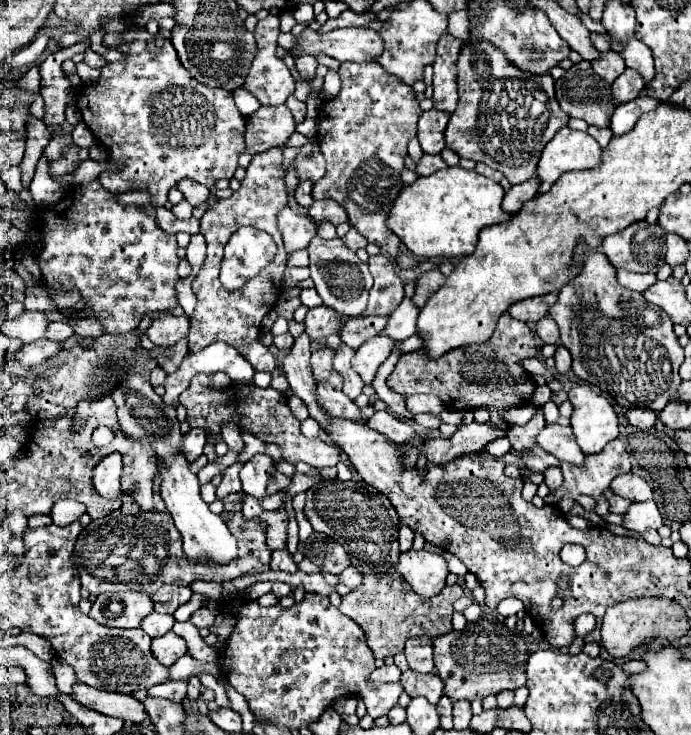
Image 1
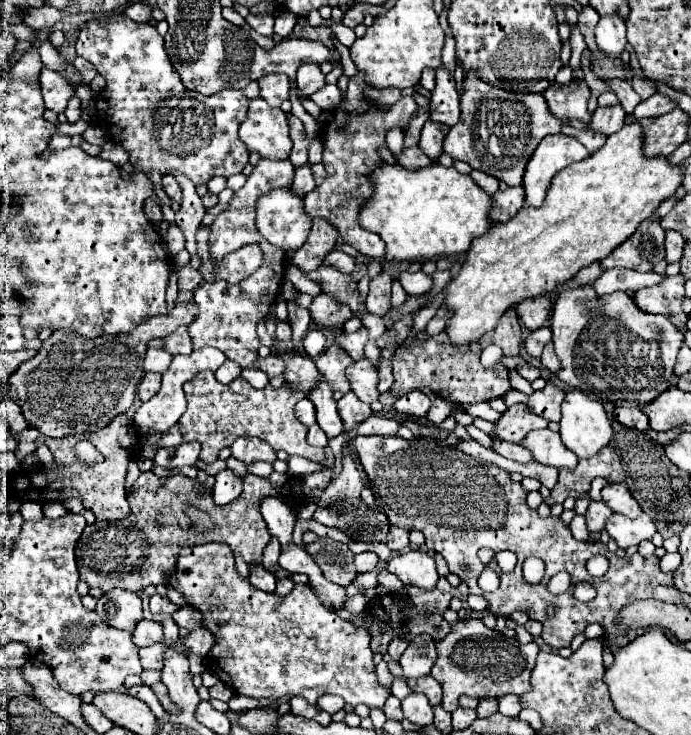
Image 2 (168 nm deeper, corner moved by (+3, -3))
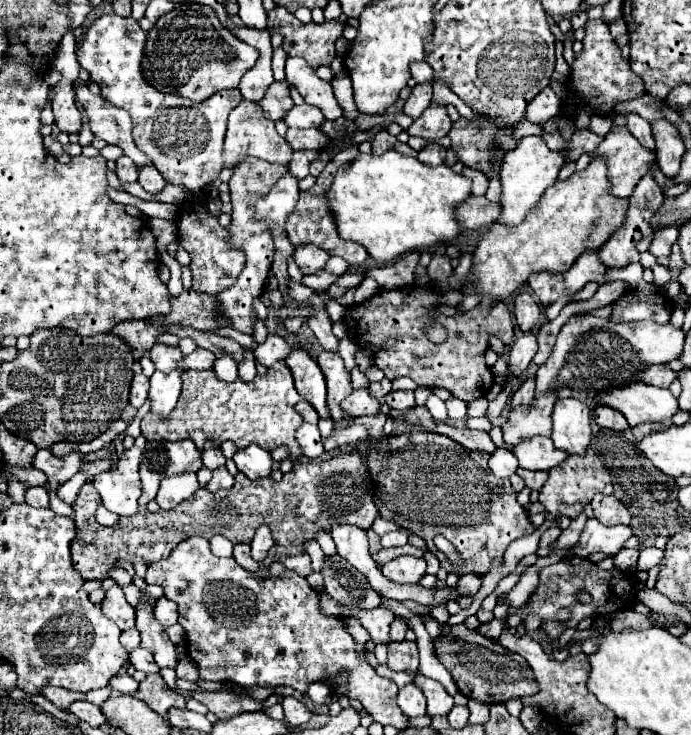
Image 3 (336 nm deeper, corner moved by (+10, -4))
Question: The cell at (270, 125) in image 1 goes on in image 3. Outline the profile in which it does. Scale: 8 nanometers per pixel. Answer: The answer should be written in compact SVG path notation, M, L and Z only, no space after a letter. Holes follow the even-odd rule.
M242 100L228 116L228 130L224 138L224 164L226 168L234 168L244 156L256 156L266 162L276 162L282 166L288 166L292 158L290 144L278 136L274 124L264 118L262 108L256 102Z

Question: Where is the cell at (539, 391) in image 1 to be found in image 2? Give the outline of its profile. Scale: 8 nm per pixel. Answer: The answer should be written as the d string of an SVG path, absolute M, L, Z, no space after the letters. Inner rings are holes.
M515 369L509 370L509 381L512 389L518 390L527 395L534 393L530 382L521 377Z

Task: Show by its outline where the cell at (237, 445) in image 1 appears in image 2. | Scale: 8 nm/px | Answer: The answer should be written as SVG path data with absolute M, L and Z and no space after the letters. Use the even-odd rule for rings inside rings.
M255 437L235 439L235 443L231 445L231 455L243 463L251 463L251 461L273 463L277 459L275 451L265 441L255 439Z

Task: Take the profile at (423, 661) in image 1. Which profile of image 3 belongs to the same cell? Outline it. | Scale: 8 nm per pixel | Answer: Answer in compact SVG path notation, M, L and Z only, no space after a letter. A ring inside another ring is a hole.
M392 642L388 644L388 668L418 672L418 648L414 642Z

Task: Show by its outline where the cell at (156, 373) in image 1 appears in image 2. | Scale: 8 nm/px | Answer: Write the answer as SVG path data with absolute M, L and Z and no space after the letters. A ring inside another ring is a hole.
M145 373L145 377L139 383L137 395L141 401L149 401L153 395L157 395L159 387L161 387L161 375L159 373Z

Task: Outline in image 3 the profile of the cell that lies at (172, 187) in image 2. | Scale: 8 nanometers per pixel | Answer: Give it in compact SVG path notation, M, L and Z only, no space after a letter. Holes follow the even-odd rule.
M142 166L138 168L138 184L150 194L158 194L164 188L166 180L156 172L154 166Z

